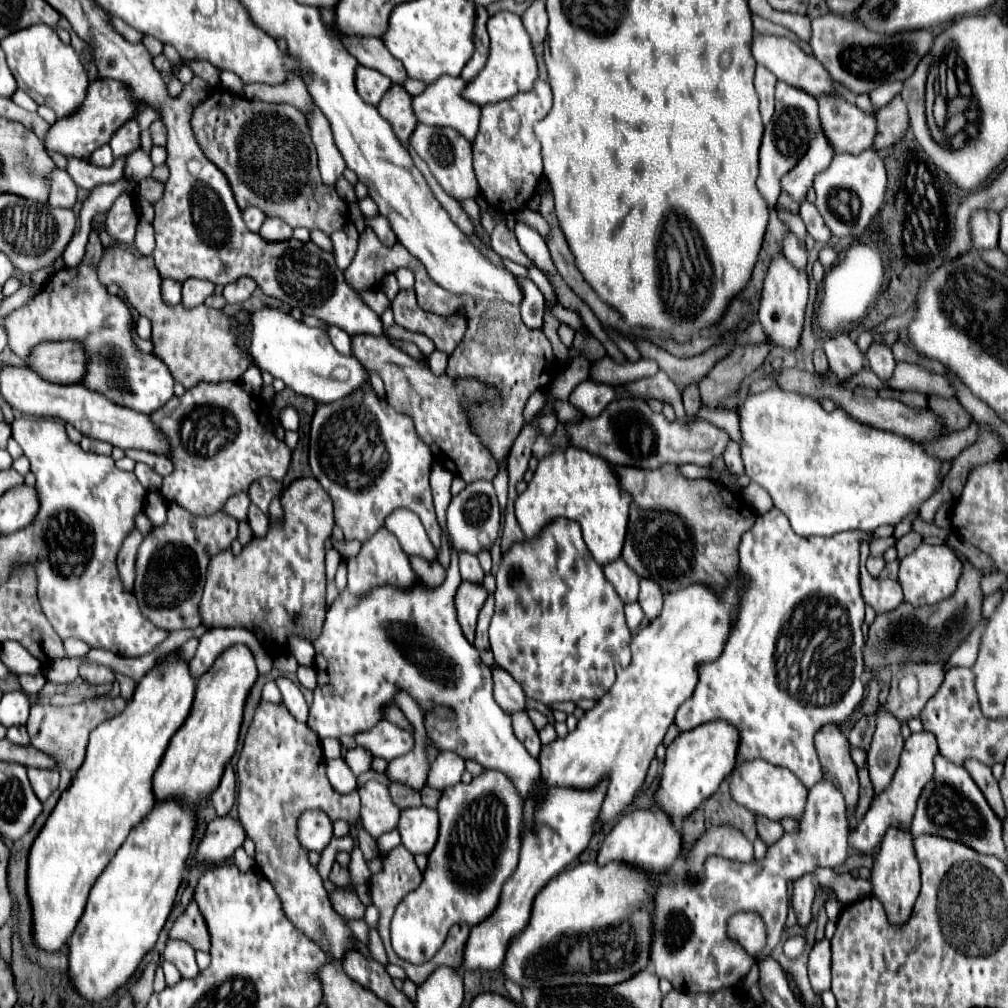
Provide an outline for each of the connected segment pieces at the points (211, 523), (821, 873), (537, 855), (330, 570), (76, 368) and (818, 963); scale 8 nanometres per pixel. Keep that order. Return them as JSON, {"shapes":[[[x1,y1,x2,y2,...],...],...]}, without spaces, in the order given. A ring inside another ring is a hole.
{"shapes":[[[170,502,168,520,164,526,154,528,142,542,136,560,136,598,144,616,148,616,158,628,184,630,198,628,198,602,202,598,202,586,206,578,206,566,216,552,230,548,238,534,238,522,224,512,202,518,192,516,188,510]],[[822,866,822,870,816,870,816,880,823,886,826,886,838,896,839,902,844,905,850,905,858,900,871,895,872,880,870,878,854,878,849,873,837,874,836,870,826,870,826,866]],[[606,782,592,790,572,790,572,788,550,788,542,800,538,802,536,820,532,828,522,838,520,848,520,864,512,878,504,884,500,902,496,910,482,920,478,926,472,926,470,938,464,946,462,966,454,968,458,974,464,974,468,970,496,970,502,966,504,952,510,944,510,940,528,924,530,920,530,908,534,896,554,878,558,876,566,866,574,862,582,854,582,850,588,846,594,824,598,818,598,810,602,806,606,794]],[[334,548,328,549,325,556,325,571,328,582,334,582,334,574,336,574,338,566,340,566,340,554]],[[40,342,26,358,28,368,48,382,74,384,84,376,84,350,78,342]],[[818,940,812,946,808,960,808,976,814,992,824,992,831,988,831,943,830,940]]]}

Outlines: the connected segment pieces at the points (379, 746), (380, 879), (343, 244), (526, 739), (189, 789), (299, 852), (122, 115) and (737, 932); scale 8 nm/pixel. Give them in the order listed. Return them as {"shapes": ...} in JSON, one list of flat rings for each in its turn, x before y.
{"shapes":[[[382,720,364,734,356,734,356,744,368,748,374,756,386,758,388,762,408,754,414,748,414,736,396,724]],[[402,844,396,846,396,848,392,848,386,856,382,856,382,872,374,874,374,876,370,878,370,882,368,882,370,896,372,896,372,904,378,908,378,914,380,914,380,918,378,918,378,934,380,934,380,938,382,938,382,942,384,942,384,948,386,948,386,954,388,954,388,962,390,962,390,964,398,964,398,966,402,964,402,962,398,962,398,956,394,954,394,950,392,950,392,946,390,946,390,936,388,936,390,918,392,918,392,914,394,914,398,902,400,902,408,892,416,890,420,882,422,882,422,872,418,870,418,866,416,866,416,862,414,862,414,856,412,856]],[[346,224,342,230,334,232,330,236,332,246,334,246,334,258,338,268,348,268,350,260,354,258,356,250,358,250,358,230,354,224]],[[526,712,514,714,514,718,512,718,512,728,514,728,516,738,518,738,518,740,526,746,526,750,536,758,538,752,540,752,542,742,540,742,540,738,538,738,538,732,536,732,536,728,532,726,528,714,526,714]],[[246,646,228,648,212,668,198,678,192,710,180,730,172,736,168,750,152,776,156,802,176,800,186,808,196,808,218,788,226,762,236,752,242,710,248,690,258,676,252,652]],[[260,702,256,716,246,732,242,754,238,760,238,816,256,844,256,864,270,880,282,900,286,916,326,954,342,960,342,954,352,948,352,932,342,916,334,912,328,892,314,864,308,860,308,850,298,846,298,818,310,808,322,808,332,820,344,818,350,826,360,816,358,792,338,794,326,778,326,762,320,740,308,724,298,722,284,702]],[[98,78,98,80,90,82,90,86,86,90,86,102,82,102,82,106,78,110,74,110,74,114,70,114,70,118,56,120,48,128,48,132,44,136,44,148,60,152,64,156,86,160,96,148,100,148,102,144,108,144,112,134,128,118,132,118,134,112,136,112,136,98,122,82,110,80,110,78]],[[738,912,728,920,728,936,740,942,748,954,758,956,766,946,766,924,754,912]]]}

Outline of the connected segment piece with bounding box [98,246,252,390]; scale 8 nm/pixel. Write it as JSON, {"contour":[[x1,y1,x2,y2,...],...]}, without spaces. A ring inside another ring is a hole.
{"contour":[[126,246,106,248,98,266,98,278,108,286,118,282,122,294,130,306,140,315,146,316,152,323,152,342,154,354,168,366,174,380,182,382,184,388,196,386,200,380,204,382,222,382,222,380,238,380,244,370,252,364,252,358,240,348,234,340,234,328,246,322,246,314,240,312,232,318,224,316,220,310,206,308,204,304,198,308,186,310,186,306,166,306,160,294,160,274,154,266,152,256,140,258]]}

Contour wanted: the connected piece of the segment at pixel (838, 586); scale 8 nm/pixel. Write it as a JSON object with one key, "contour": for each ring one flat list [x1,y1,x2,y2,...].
{"contour":[[772,508,766,514,758,514,756,524,752,526,752,530,748,530,742,536,742,542,740,542,740,574,748,576,748,582,740,590,740,604,738,604,736,622,734,622,730,634,728,634,728,640,724,644,722,654,714,662,698,664,698,676,700,678,698,678,696,690,676,712,676,724,678,724,680,732,692,730,692,728,696,728,698,724,704,724,704,722,726,720,728,724,736,726,736,730,740,734,736,762,746,762,746,758,750,758,750,760,762,758,762,760,766,760,770,764,788,768,808,788,812,788,822,778,822,768,818,764,818,756,816,756,816,750,814,750,814,734,816,734,816,730,822,724,828,724,828,722,840,724,842,720,846,720,856,710,856,706,860,704,860,700,864,696,864,684,862,684,864,634,862,634,862,628,860,628,862,622,864,622,864,600,862,600,862,594,860,594,860,570,858,570,860,540,868,540,868,534,864,534,864,532,842,532,842,534,834,534,830,538,818,538,818,536,814,536,814,538,798,538,798,534,794,534,794,530,790,530,790,522,786,522,786,516,780,510]]}

